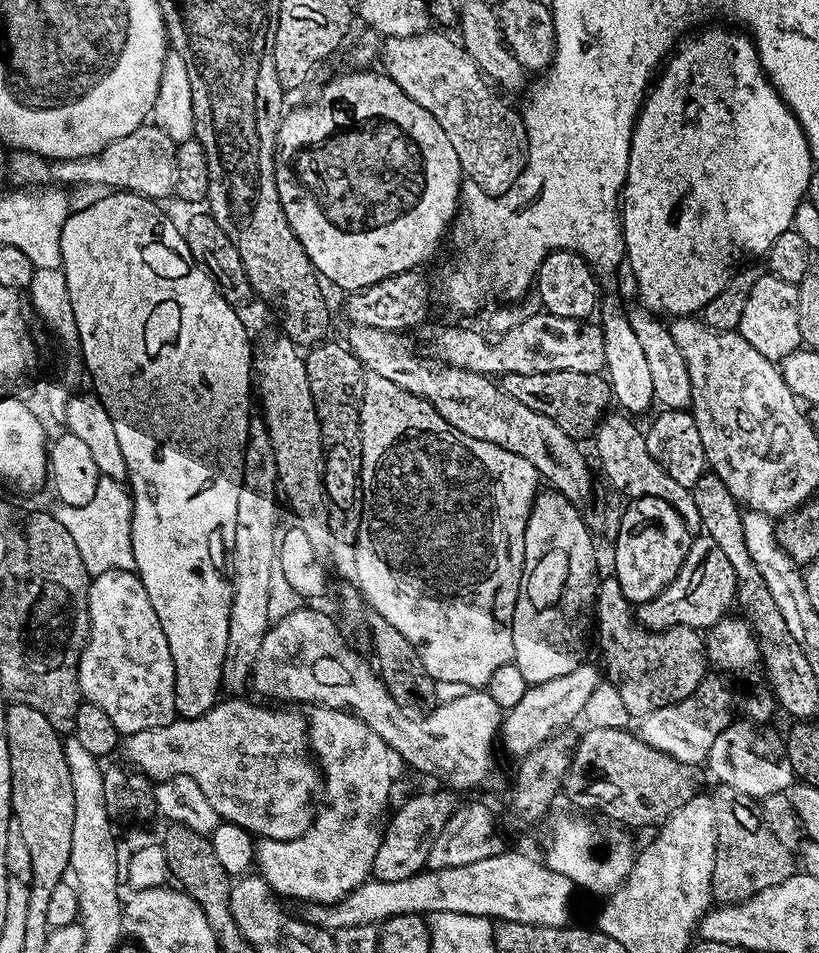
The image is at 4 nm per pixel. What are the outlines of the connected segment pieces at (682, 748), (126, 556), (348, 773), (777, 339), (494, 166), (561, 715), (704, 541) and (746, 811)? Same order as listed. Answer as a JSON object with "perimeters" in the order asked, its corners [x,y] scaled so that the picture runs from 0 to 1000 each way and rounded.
{"perimeters":[[[[879,707],[861,708],[852,724],[847,724],[847,728],[842,728],[833,737],[808,741],[794,749],[780,752],[780,772],[801,787],[818,791],[830,800],[858,803],[864,796],[867,783],[872,783],[872,774],[877,774],[877,770],[882,770],[882,766],[886,766],[896,756],[894,726],[884,719],[883,711],[885,712]]],[[[122,501],[120,515],[115,523],[105,527],[105,531],[81,531],[65,528],[63,541],[81,556],[85,556],[85,565],[90,565],[90,573],[95,573],[95,581],[100,581],[100,594],[105,594],[109,605],[125,602],[129,598],[162,599],[164,577],[159,556],[161,555],[161,517],[148,505],[139,502]]],[[[394,741],[382,742],[377,747],[381,748],[375,748],[374,751],[376,783],[380,792],[388,799],[393,811],[393,835],[400,841],[392,852],[389,849],[385,853],[374,875],[358,881],[314,880],[310,886],[310,902],[315,908],[316,918],[343,941],[359,940],[365,946],[407,949],[409,944],[427,939],[438,928],[453,920],[457,896],[462,896],[466,866],[475,851],[474,838],[479,835],[484,809],[491,806],[491,799],[480,785],[466,779],[466,774],[462,774],[462,770],[457,770],[457,766],[452,766],[452,762],[447,762],[447,758],[438,756],[432,748],[422,747],[419,743]]],[[[941,288],[924,289],[921,300],[916,300],[916,311],[911,313],[911,321],[906,324],[902,350],[930,371],[930,376],[944,380],[955,380],[966,369],[978,364],[974,336],[973,299],[955,296],[955,292]]],[[[524,31],[510,37],[470,39],[466,44],[469,45],[469,68],[466,69],[470,79],[475,80],[492,94],[497,102],[505,104],[505,107],[515,111],[518,115],[524,115],[525,120],[530,121],[531,127],[540,133],[540,136],[545,137],[545,145],[549,145],[549,153],[554,153],[554,162],[559,162],[563,182],[570,188],[579,190],[591,201],[592,206],[614,206],[623,197],[623,185],[620,189],[620,180],[626,179],[625,182],[629,182],[642,167],[645,144],[641,141],[639,123],[634,116],[628,118],[611,102],[601,99],[597,92],[600,89],[595,86],[595,83],[579,63],[574,61],[574,57],[569,56],[569,52],[560,43],[557,43],[553,39],[551,41],[547,38],[549,37],[537,31]]],[[[708,696],[701,703],[696,703],[696,707],[686,707],[686,711],[672,711],[672,716],[646,718],[632,741],[614,748],[611,772],[620,780],[621,787],[630,795],[639,795],[654,783],[662,783],[667,774],[672,774],[679,768],[690,767],[702,756],[707,757],[712,752],[720,727],[735,712],[734,702],[718,696]]],[[[855,560],[855,563],[846,566],[840,572],[840,580],[818,615],[808,619],[808,623],[800,625],[797,630],[791,630],[775,639],[774,645],[781,653],[784,659],[791,659],[795,663],[807,663],[823,657],[838,657],[851,661],[863,661],[872,658],[874,654],[890,645],[891,639],[899,634],[899,603],[896,594],[891,594],[886,580],[883,579],[877,569],[867,565],[863,560]]],[[[873,824],[867,834],[872,858],[875,859],[875,888],[872,896],[869,942],[875,950],[900,949],[960,921],[973,918],[974,902],[968,891],[955,888],[941,874],[929,855],[924,836],[906,833],[896,825]]]]}

